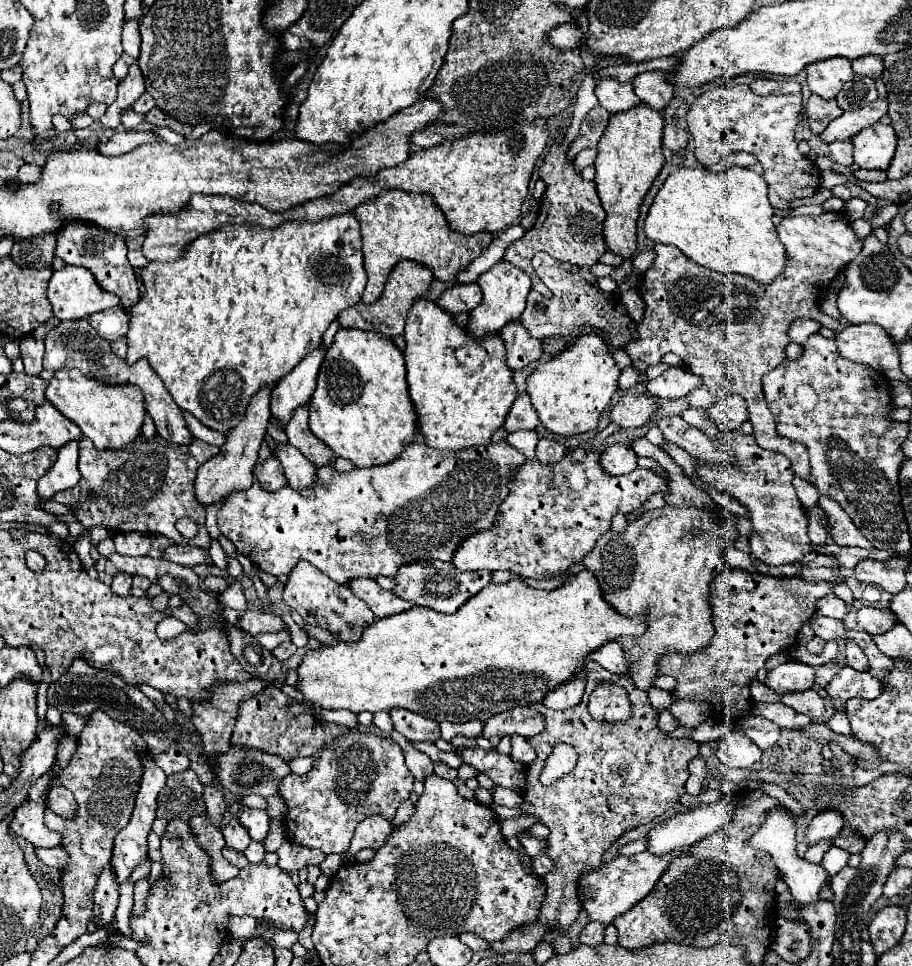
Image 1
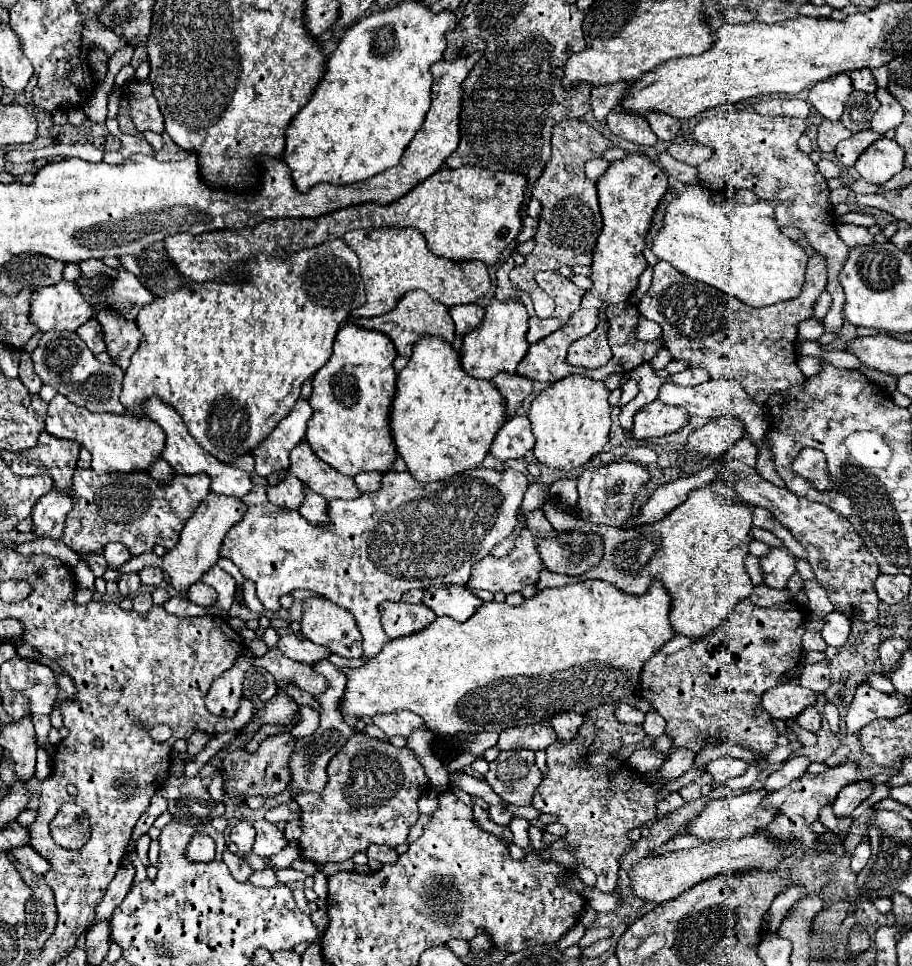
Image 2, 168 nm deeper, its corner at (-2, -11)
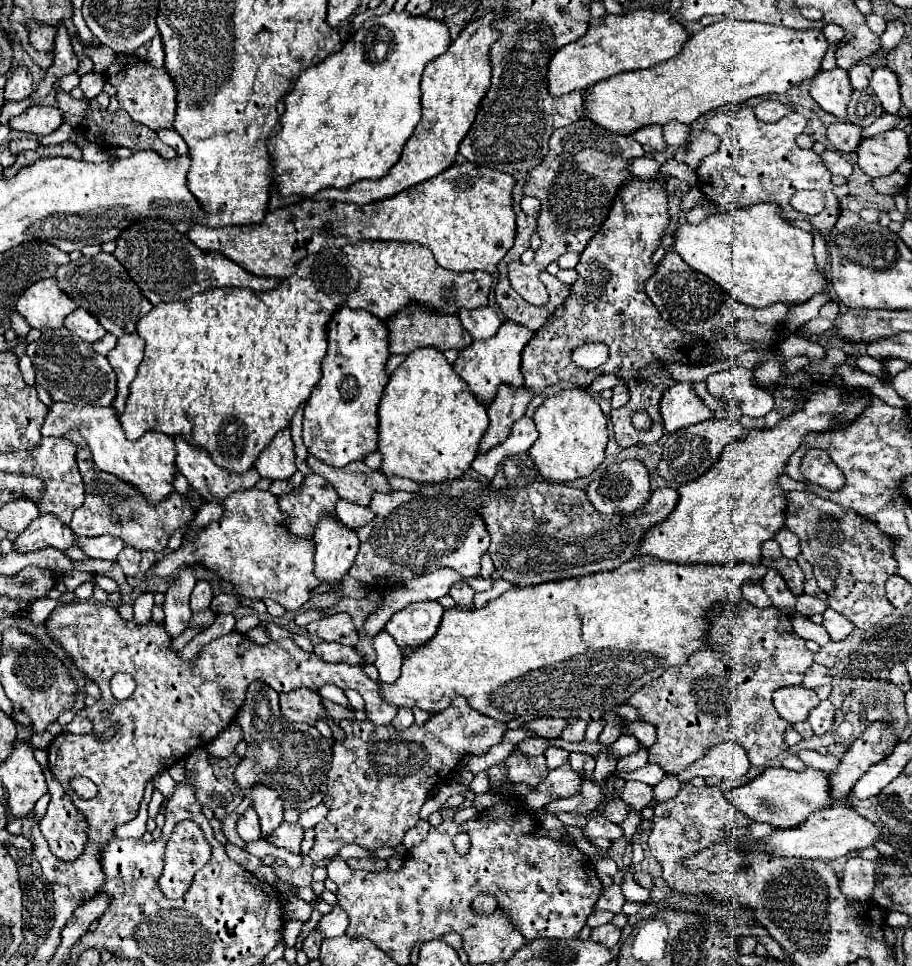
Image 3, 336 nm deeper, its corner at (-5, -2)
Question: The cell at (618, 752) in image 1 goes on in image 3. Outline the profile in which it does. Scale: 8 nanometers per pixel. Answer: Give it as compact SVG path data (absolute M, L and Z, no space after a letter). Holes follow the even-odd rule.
M564 764L556 770L550 770L548 778L542 784L538 784L534 792L522 796L522 802L526 804L528 810L536 812L556 798L570 798L578 794L578 788L580 788L580 774L574 772L568 764Z

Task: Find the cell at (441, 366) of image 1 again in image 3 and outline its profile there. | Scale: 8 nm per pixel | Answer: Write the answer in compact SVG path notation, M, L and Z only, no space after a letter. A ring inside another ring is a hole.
M420 348L412 352L390 376L378 406L378 452L382 454L380 472L384 476L410 478L422 482L444 482L460 478L478 454L478 444L488 428L488 414L480 402L474 400L468 386L442 352L434 348Z

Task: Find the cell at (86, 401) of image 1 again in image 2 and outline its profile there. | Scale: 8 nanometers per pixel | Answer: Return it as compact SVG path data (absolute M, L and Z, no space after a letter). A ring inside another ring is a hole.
M55 395L49 401L45 431L55 437L71 439L83 445L91 453L93 457L91 467L97 473L119 473L119 471L133 471L133 469L147 471L165 445L165 433L161 425L157 425L149 417L133 417L129 413L123 415L89 413L89 409L81 409L79 405L73 405L73 401L61 395Z

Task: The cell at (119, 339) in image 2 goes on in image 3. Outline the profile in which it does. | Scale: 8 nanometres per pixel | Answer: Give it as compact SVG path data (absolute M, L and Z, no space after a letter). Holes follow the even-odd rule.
M126 334L118 338L118 346L106 356L118 378L118 394L116 400L112 402L116 416L124 412L126 398L130 392L130 382L136 378L136 370L142 360L142 352L144 352L142 348L144 348L144 340L138 334Z

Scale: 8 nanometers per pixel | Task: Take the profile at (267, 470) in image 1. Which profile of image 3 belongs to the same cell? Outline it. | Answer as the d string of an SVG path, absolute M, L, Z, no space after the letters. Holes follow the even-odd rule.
M310 474L292 494L280 496L278 506L288 518L284 520L288 532L312 540L314 528L324 516L336 518L338 500L340 498L328 480L318 474Z

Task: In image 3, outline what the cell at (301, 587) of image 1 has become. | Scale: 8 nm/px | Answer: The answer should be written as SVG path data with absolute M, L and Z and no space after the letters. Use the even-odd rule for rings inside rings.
M330 614L328 618L322 618L320 622L308 624L306 630L310 636L320 638L324 642L338 642L344 646L356 646L358 644L358 632L354 628L354 622L348 614Z

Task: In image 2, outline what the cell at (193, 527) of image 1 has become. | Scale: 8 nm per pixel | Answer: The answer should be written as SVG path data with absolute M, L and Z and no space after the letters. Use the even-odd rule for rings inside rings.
M209 493L205 497L205 501L201 501L201 505L193 513L193 517L185 523L185 527L181 531L181 539L179 539L179 543L171 551L167 551L157 561L153 561L153 553L145 553L141 557L133 557L129 563L125 563L125 567L121 569L121 573L139 571L145 565L161 565L161 569L165 569L169 573L171 585L177 591L187 591L193 583L197 583L201 579L201 575L211 565L217 563L217 559L219 559L219 547L221 547L221 541L223 541L225 533L237 521L241 521L243 513L245 513L245 505L243 505L243 501L239 497L217 497L217 493Z

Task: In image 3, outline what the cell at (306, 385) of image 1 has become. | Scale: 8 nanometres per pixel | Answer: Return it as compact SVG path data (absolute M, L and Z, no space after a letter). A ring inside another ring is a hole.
M282 430L274 436L274 440L264 448L254 468L262 478L270 480L288 480L296 472L294 464L294 444L290 438L290 430Z

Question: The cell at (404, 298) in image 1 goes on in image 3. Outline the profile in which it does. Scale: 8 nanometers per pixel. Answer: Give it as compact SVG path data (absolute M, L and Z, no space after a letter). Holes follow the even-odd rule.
M412 304L400 310L386 322L386 326L390 330L390 336L394 338L394 344L388 344L390 354L410 354L416 348L436 348L440 352L446 352L450 348L464 350L472 344L472 336L464 332L458 316L436 316L432 310L428 312L428 308L420 308L420 304Z

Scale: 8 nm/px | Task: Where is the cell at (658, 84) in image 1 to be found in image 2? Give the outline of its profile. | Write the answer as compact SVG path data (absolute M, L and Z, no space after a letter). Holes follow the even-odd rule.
M649 111L649 113L645 115L645 119L649 121L653 133L655 133L659 139L663 139L663 141L671 141L671 139L677 135L679 127L681 127L681 121L675 119L675 117L669 117L667 113L663 115L663 113L657 113L657 111Z

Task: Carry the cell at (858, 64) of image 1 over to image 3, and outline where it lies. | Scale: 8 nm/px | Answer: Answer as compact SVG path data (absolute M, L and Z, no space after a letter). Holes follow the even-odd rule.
M856 64L856 66L852 66L848 70L848 76L850 76L850 82L852 82L852 88L854 90L864 90L870 84L872 68L866 66L866 64Z

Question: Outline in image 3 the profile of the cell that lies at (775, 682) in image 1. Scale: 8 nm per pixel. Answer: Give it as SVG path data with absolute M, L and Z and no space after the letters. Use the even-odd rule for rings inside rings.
M788 686L774 692L774 706L778 714L788 720L790 724L804 722L808 718L808 712L818 704L818 696L814 690L802 688L802 686Z

